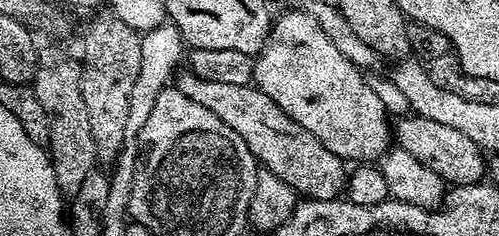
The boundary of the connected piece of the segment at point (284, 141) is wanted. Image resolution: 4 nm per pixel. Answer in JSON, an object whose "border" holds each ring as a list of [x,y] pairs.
{"border":[[[190,73],[177,83],[177,89],[181,93],[190,95],[197,105],[205,105],[205,109],[213,111],[241,141],[253,153],[256,164],[264,171],[271,171],[280,179],[285,181],[300,196],[309,199],[320,199],[329,201],[338,199],[344,194],[349,174],[344,160],[337,157],[309,129],[297,125],[273,97],[269,97],[264,91],[251,83],[245,85],[225,85],[225,81],[205,81],[201,77]]]}

